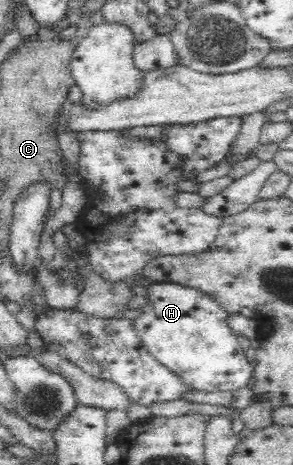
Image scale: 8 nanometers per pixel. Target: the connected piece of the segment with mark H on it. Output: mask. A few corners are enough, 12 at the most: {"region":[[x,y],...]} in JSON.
{"region":[[147,285],[137,339],[187,389],[236,392],[253,366],[209,296]]}

